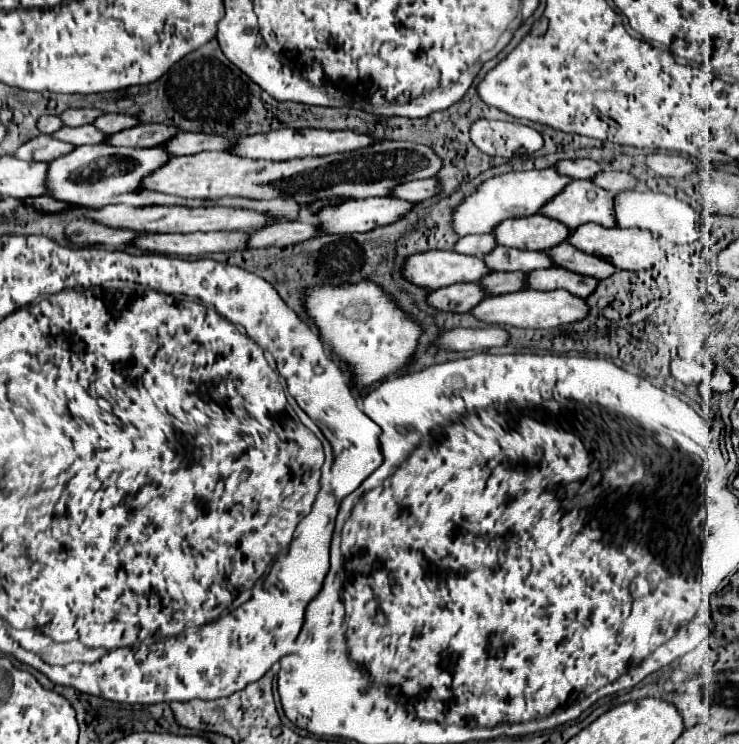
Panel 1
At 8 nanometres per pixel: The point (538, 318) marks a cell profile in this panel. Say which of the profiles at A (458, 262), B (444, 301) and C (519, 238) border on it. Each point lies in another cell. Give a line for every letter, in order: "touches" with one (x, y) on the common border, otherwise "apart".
A: apart
B: touches (477, 304)
C: apart

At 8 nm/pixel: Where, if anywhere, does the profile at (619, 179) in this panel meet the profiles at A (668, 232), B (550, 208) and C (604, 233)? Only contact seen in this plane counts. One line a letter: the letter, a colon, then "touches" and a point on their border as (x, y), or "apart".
A: touches (624, 190)
B: touches (601, 187)
C: apart

